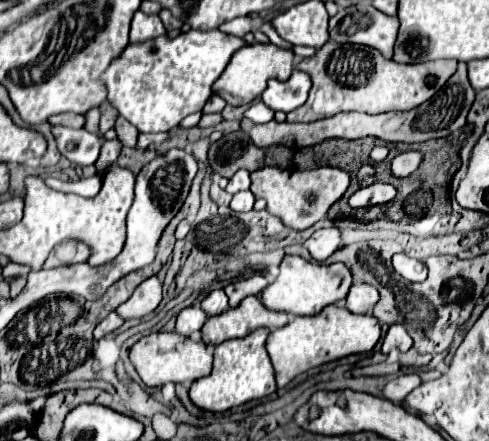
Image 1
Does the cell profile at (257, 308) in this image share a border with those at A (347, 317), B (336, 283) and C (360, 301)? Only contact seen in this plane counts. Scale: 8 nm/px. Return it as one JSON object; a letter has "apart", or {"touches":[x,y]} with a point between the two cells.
{"A":{"touches":[282,325]},"B":{"touches":[272,309]},"C":"apart"}

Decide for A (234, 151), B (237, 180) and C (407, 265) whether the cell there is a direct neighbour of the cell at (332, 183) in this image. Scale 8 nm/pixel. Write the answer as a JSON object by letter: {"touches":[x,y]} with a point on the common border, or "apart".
{"A":{"touches":[259,168]},"B":{"touches":[250,180]},"C":"apart"}

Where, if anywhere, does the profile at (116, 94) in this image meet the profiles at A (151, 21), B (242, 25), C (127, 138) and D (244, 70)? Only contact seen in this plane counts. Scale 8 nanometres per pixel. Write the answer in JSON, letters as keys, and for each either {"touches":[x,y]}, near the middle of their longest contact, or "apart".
{"A":{"touches":[148,39]},"B":{"touches":[230,33]},"C":{"touches":[129,122]},"D":{"touches":[226,67]}}

